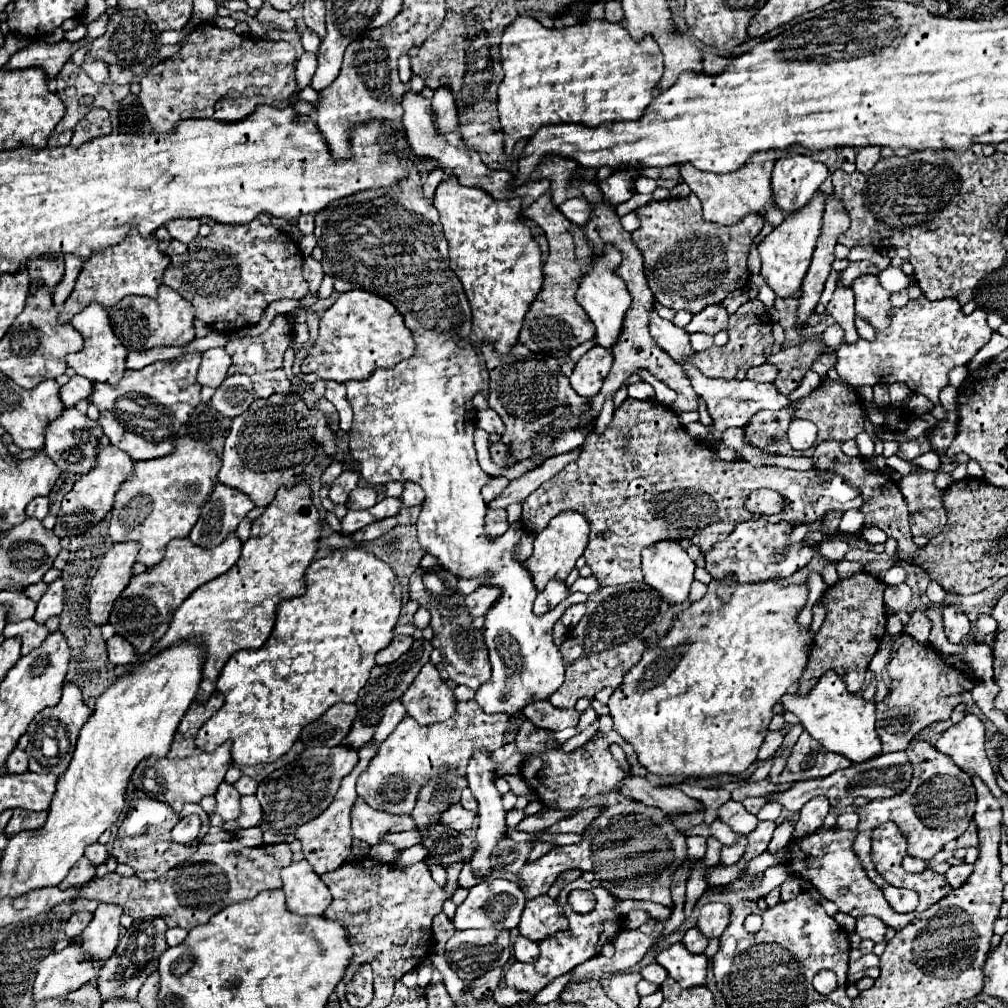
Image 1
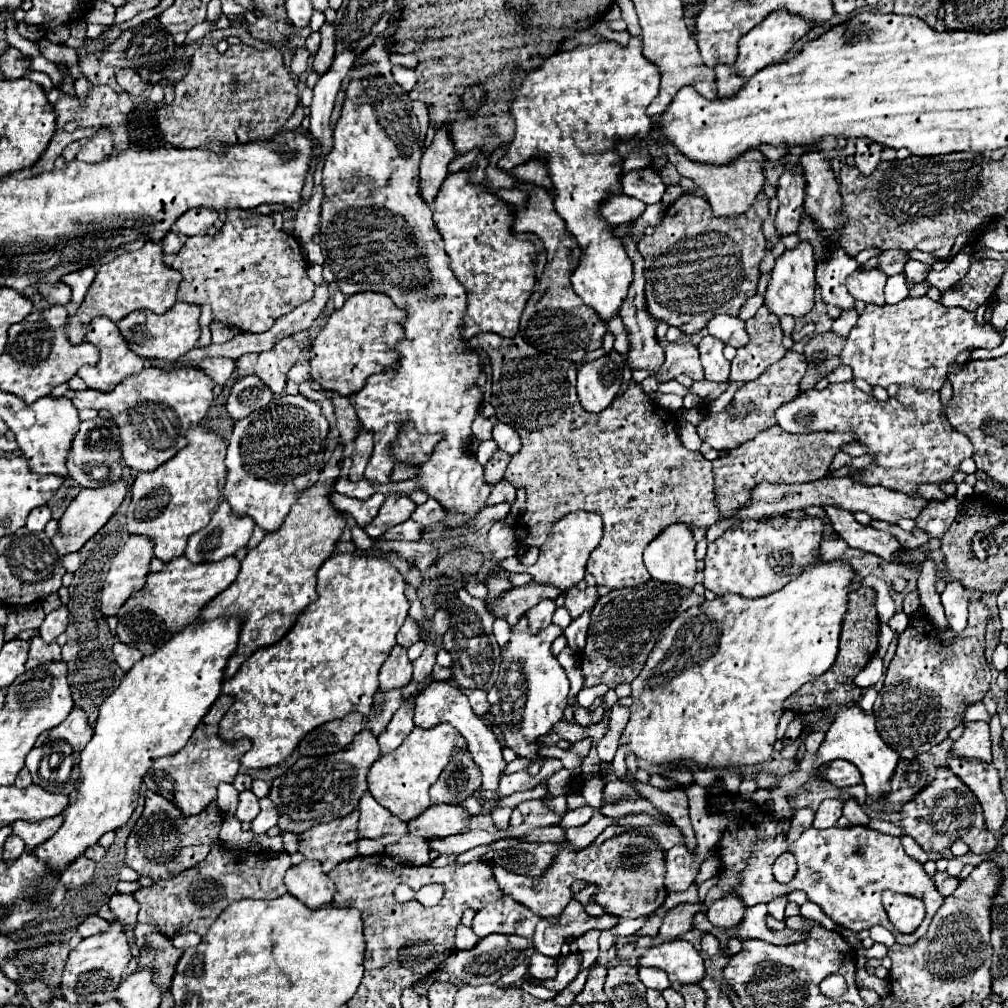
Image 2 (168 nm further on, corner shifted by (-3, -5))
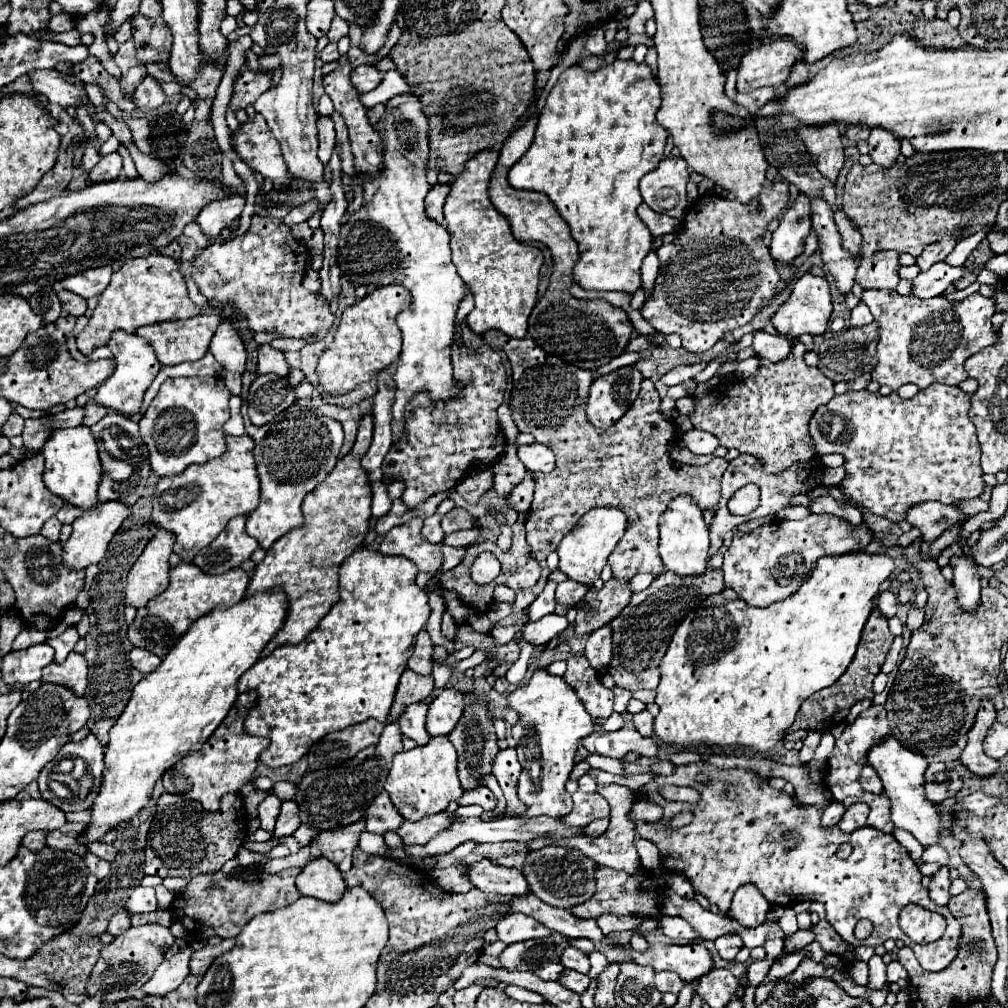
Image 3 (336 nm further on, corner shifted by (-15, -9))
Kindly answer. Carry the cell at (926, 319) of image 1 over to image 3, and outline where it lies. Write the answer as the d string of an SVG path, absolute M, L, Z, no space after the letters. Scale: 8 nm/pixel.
M865 290L861 300L869 306L873 318L879 322L879 350L877 350L879 364L871 374L873 382L887 384L893 390L909 382L919 388L927 388L933 382L959 386L967 378L963 362L975 352L995 344L997 340L997 334L991 324L991 316L995 314L995 302L981 294L971 294L961 302L951 302L943 296L935 296L931 300L919 300L915 296L899 296L897 292L887 294L887 290Z

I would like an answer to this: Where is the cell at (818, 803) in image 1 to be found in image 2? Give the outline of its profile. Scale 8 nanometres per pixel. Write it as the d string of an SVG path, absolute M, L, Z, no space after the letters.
M823 800L815 812L815 820L813 820L813 826L815 828L831 828L835 826L835 822L839 820L841 816L841 808L843 808L843 802L841 800Z

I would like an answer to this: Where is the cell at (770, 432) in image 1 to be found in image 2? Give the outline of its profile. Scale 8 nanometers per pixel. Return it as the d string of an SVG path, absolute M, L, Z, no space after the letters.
M777 424L761 430L751 442L729 450L725 456L713 460L713 474L715 474L715 496L719 502L721 514L733 514L735 508L743 506L749 498L751 488L761 482L809 482L817 478L825 478L827 470L841 452L845 444L855 442L855 434L851 432L819 432L819 434L789 434L783 432Z

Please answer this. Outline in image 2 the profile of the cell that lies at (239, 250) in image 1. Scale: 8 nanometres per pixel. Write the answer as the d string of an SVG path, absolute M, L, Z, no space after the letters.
M247 212L239 218L225 220L225 226L217 230L217 234L211 236L195 236L187 238L187 242L181 246L181 250L175 254L173 268L181 270L183 280L177 290L177 298L183 302L191 302L197 306L209 304L213 310L213 322L227 322L229 326L237 326L241 332L263 332L273 326L273 322L289 314L293 308L303 304L313 296L315 284L307 276L307 260L301 250L301 244L273 228L271 216L253 214Z

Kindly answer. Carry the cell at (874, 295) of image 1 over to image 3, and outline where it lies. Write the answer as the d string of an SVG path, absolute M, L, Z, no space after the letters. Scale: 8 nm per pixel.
M883 250L871 258L859 260L857 282L865 288L877 290L895 290L899 284L899 254L895 250Z

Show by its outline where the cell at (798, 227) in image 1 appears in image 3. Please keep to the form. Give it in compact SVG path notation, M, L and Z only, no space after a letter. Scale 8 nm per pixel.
M805 274L803 278L799 278L793 284L793 292L791 292L789 300L777 310L777 314L771 318L771 322L781 336L785 336L789 340L797 340L801 334L811 334L811 336L823 334L827 330L831 312L833 312L833 306L831 306L829 282L825 278L815 278L813 274Z

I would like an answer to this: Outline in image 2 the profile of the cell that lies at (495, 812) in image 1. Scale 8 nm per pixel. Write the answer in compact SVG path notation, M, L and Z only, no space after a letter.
M431 682L427 688L423 688L417 698L415 698L415 726L419 728L433 728L441 722L449 722L451 726L455 726L461 736L471 744L471 758L475 760L475 764L479 764L479 772L481 772L481 790L485 792L493 792L497 794L499 790L499 778L507 766L507 762L503 760L501 754L501 744L497 742L497 736L493 734L491 728L487 728L485 722L481 722L477 718L477 714L471 710L467 696L459 690L449 686L447 682Z

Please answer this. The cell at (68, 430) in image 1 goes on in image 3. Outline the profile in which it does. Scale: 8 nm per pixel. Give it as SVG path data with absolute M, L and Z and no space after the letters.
M107 414L103 420L91 426L91 432L99 446L99 458L105 470L105 476L99 484L99 500L101 502L117 500L117 502L125 502L127 506L133 506L143 496L139 492L145 488L147 476L151 472L149 450L143 438L139 436L137 422L133 422L123 414Z

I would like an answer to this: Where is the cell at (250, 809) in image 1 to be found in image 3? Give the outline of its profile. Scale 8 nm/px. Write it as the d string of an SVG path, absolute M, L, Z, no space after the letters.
M285 800L281 804L281 814L277 818L277 824L275 824L275 830L273 830L273 836L275 838L281 838L281 836L291 836L297 828L299 828L301 820L299 820L299 808L293 800Z

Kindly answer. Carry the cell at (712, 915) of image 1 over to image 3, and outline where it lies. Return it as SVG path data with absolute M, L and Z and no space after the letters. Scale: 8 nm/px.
M751 882L743 884L733 896L731 914L739 924L747 928L755 928L763 924L769 910L771 910L771 904L767 902L767 898L763 898L763 894L759 894L759 888L751 886Z

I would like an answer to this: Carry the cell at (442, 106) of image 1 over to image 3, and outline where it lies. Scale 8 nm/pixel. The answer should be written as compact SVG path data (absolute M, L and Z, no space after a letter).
M437 184L435 188L429 190L429 194L425 198L425 212L427 212L427 216L431 220L439 222L439 224L443 222L443 204L445 204L447 194L449 194L449 186L447 184L445 186Z

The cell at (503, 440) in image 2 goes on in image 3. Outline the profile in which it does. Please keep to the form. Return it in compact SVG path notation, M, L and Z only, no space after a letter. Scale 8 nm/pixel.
M543 444L519 446L517 452L529 472L551 472L555 468L555 454Z

